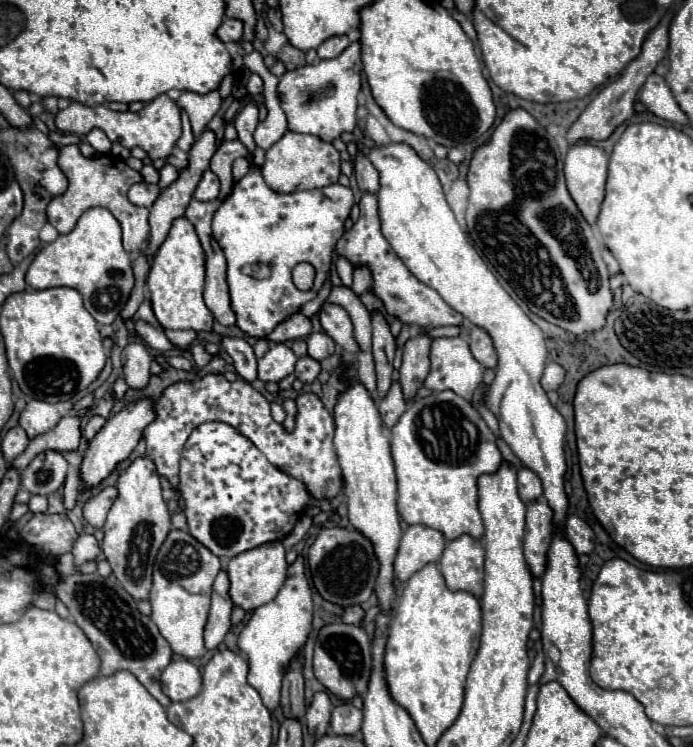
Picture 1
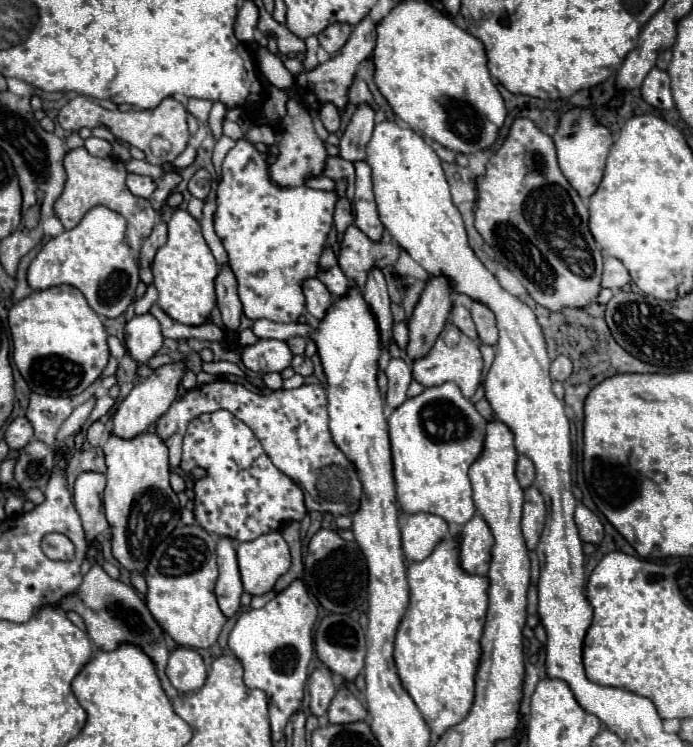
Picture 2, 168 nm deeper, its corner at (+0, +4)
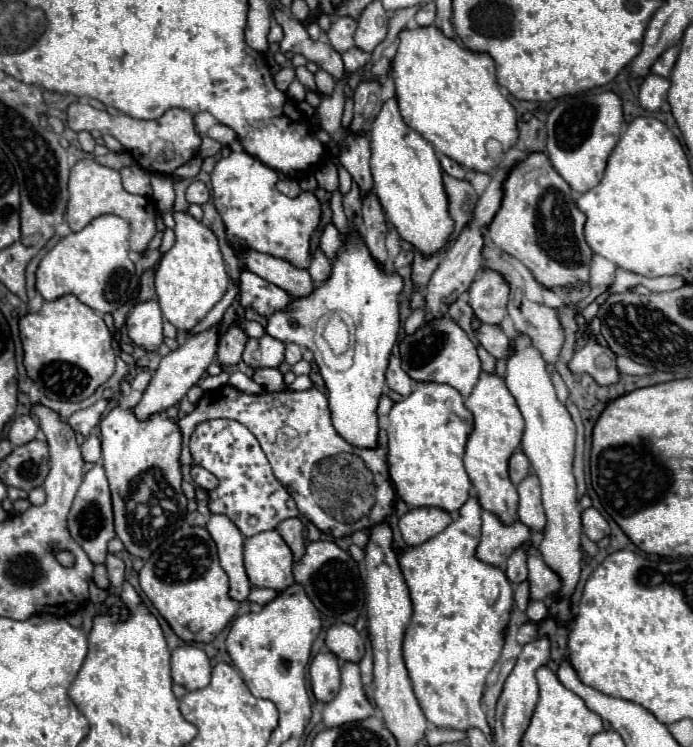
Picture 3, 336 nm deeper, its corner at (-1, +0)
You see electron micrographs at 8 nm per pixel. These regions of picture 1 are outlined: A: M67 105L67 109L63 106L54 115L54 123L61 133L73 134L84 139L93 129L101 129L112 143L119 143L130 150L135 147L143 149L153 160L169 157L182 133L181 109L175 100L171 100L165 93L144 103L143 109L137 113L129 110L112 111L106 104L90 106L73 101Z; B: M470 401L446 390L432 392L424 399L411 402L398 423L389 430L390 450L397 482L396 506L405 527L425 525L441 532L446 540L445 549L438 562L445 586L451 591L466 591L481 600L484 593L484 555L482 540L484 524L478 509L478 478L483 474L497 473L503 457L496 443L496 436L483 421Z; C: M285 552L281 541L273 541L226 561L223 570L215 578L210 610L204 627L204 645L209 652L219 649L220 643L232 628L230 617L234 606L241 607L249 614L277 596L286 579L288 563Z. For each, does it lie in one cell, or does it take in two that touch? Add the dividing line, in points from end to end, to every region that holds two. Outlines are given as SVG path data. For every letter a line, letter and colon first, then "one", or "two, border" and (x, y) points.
A: one
B: two, border (446, 541), (452, 540), (460, 534), (469, 534), (479, 541)
C: two, border (223, 568), (228, 578), (228, 596), (234, 605)

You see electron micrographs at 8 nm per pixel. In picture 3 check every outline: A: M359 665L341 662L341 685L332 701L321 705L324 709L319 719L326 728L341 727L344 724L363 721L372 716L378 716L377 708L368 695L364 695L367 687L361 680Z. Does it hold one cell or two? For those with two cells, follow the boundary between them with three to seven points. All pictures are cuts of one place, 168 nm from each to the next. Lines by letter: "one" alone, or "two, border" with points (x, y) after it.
A: one

